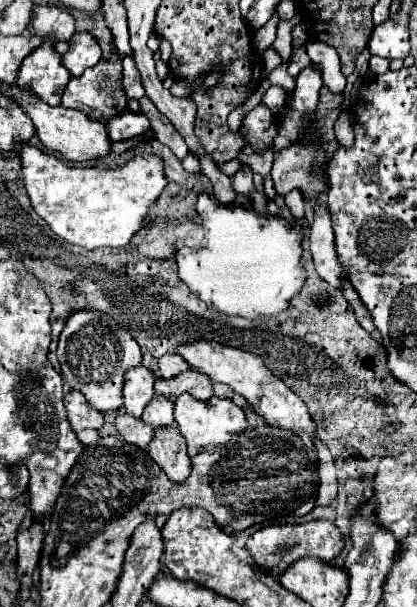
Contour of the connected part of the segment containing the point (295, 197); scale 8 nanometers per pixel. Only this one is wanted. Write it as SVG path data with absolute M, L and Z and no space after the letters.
M292 190L284 196L286 204L290 206L290 212L294 218L304 218L304 196L298 190Z

